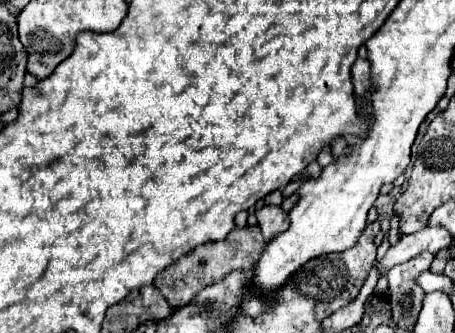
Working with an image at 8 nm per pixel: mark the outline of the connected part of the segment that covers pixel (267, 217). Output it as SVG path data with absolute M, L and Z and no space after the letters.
M263 206L261 210L255 212L255 216L259 220L259 228L261 228L267 242L273 236L285 232L285 228L289 228L289 218L279 206Z

